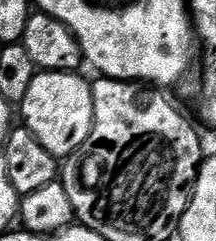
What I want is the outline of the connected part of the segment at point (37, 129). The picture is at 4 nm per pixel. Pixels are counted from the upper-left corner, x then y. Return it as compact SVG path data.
M39 71L32 78L32 87L24 94L24 102L20 105L21 123L32 134L36 134L36 142L48 150L48 154L65 158L81 153L94 125L94 89L91 81L85 80L78 72L44 72Z

